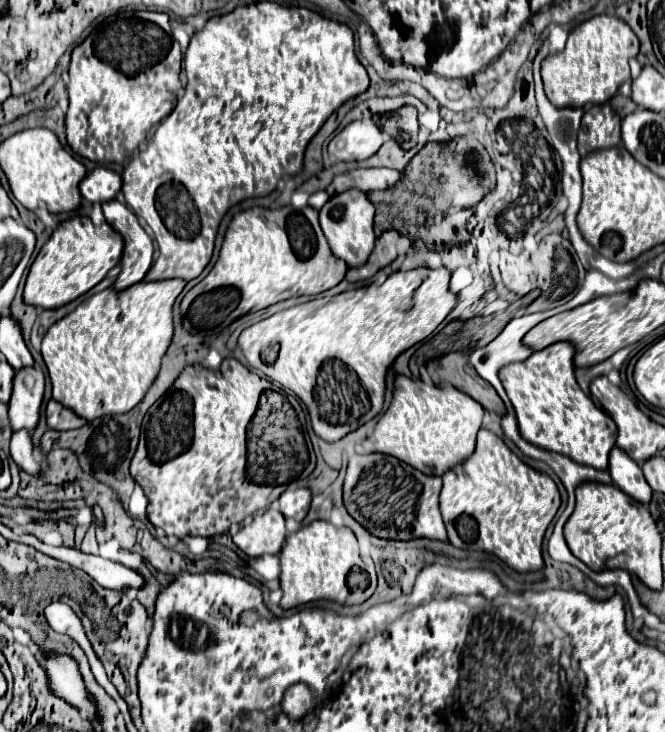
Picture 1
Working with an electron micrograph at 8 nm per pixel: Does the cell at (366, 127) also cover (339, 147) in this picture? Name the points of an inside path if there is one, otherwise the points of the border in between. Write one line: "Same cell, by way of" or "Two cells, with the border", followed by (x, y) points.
Same cell, by way of (340, 142)

